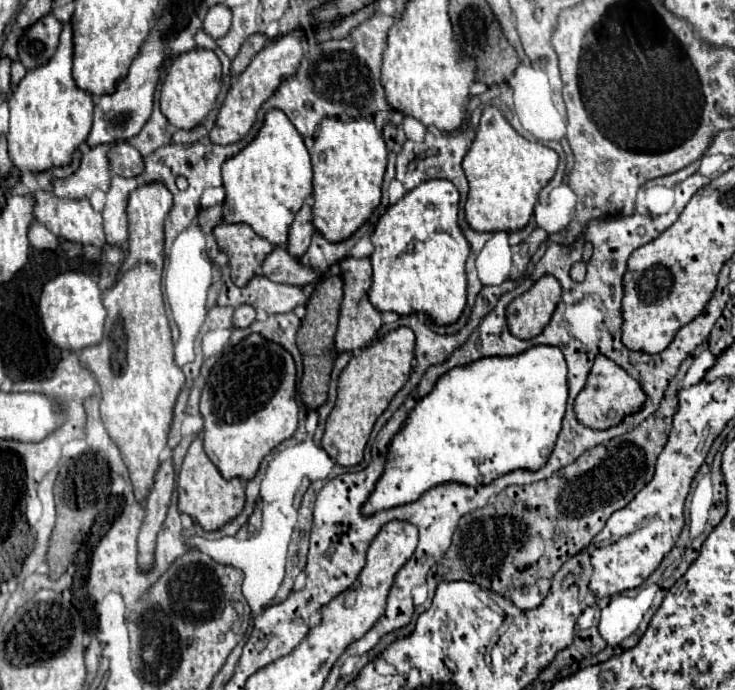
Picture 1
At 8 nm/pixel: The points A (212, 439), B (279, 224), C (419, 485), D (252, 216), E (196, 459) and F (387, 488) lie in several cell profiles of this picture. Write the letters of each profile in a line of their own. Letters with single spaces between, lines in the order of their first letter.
A
B D
C F
E

